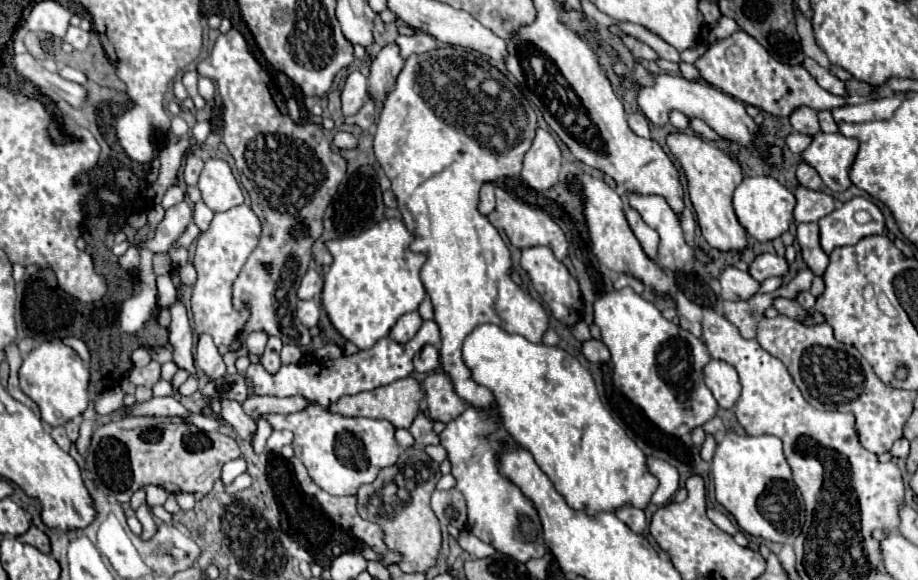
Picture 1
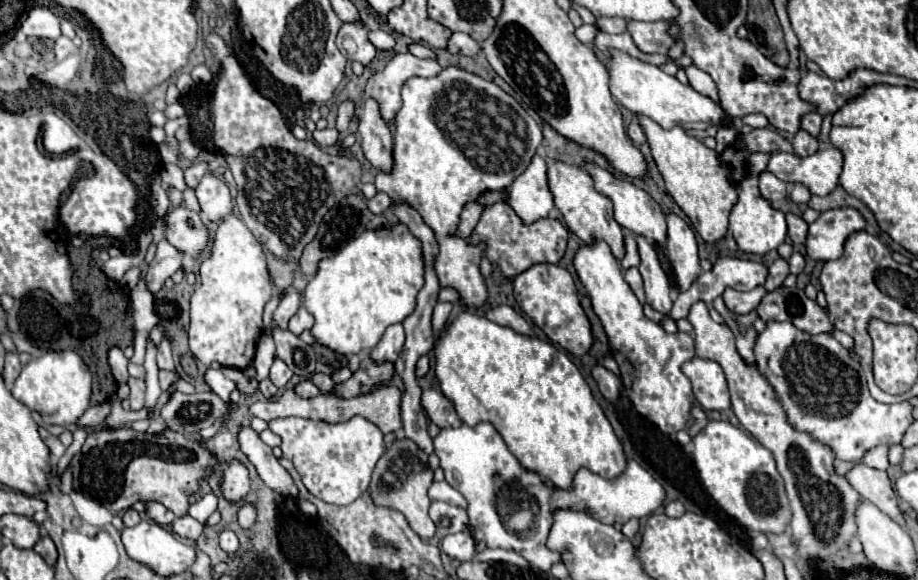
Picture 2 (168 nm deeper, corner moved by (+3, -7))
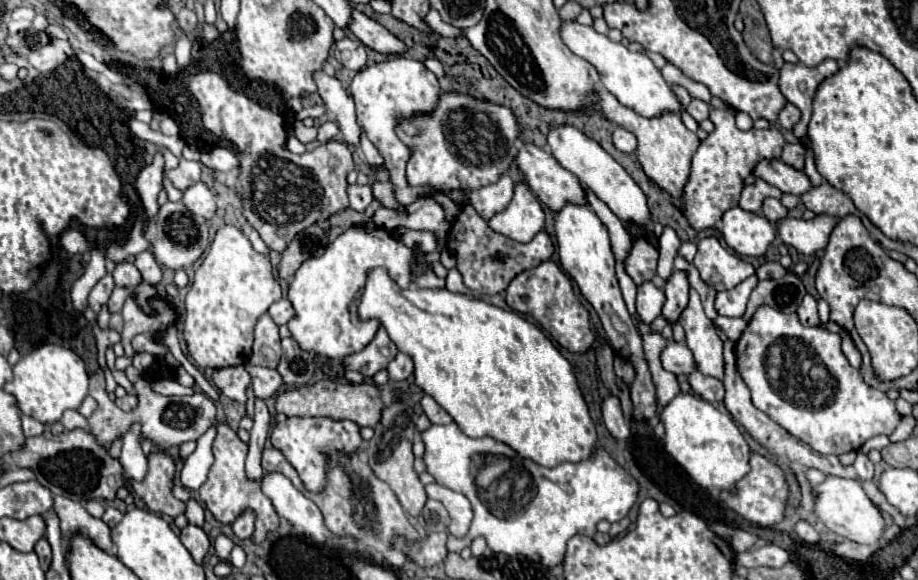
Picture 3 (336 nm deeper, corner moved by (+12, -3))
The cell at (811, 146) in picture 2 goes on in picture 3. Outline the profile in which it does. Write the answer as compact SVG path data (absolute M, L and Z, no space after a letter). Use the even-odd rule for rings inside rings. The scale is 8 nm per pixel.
M786 143L780 159L796 169L804 169L804 147L800 143Z

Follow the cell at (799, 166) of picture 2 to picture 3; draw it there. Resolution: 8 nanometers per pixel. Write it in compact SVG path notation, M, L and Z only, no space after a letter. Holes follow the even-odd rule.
M762 159L754 167L754 177L764 179L766 183L778 187L782 193L802 195L812 189L812 183L804 171L794 169L782 159Z

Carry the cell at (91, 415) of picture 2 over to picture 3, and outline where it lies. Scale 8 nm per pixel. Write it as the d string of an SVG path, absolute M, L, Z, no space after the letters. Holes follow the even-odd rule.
M66 411L66 413L62 415L60 423L62 423L68 431L72 431L72 429L86 429L86 427L88 427L86 417L82 417L78 411Z

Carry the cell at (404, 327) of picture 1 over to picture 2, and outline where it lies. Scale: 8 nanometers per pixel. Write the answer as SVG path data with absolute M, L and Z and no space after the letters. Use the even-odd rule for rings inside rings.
M395 323L383 333L383 339L375 349L371 349L369 357L377 363L395 363L403 349L403 343L405 343L405 329L401 323Z

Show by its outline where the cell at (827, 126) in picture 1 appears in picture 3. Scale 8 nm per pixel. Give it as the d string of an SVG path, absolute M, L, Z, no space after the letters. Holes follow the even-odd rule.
M788 103L782 111L780 111L780 117L778 117L780 125L784 129L794 129L794 125L800 121L800 109L796 109L792 103Z

